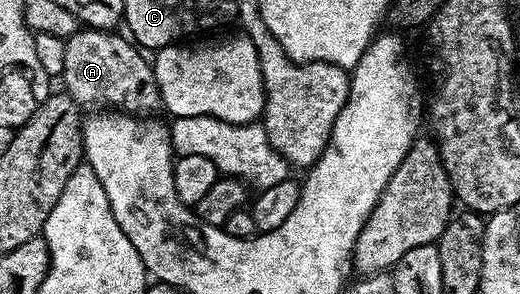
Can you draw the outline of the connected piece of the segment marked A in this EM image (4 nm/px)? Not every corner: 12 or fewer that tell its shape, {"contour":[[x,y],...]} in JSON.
{"contour":[[79,29],[64,45],[71,99],[150,117],[149,58],[125,34]]}

